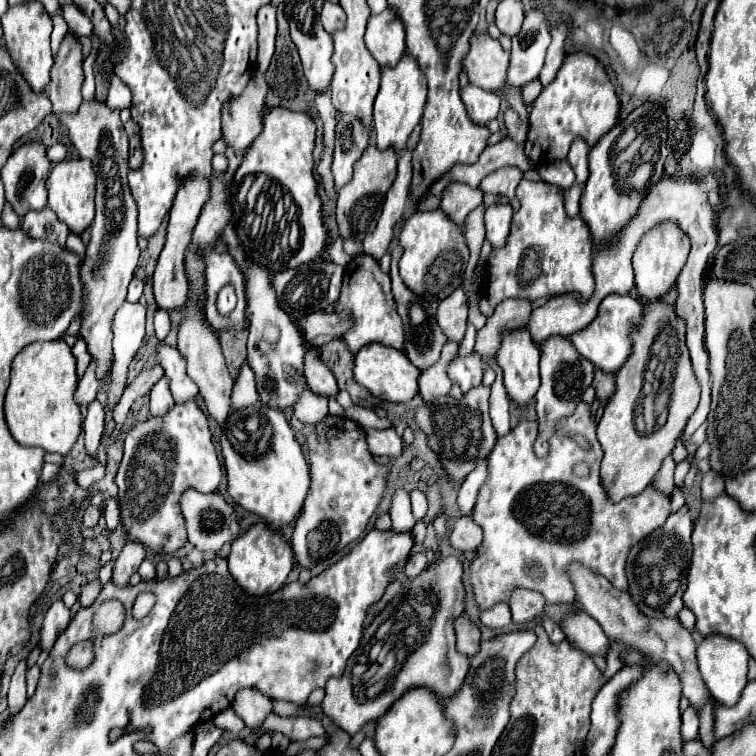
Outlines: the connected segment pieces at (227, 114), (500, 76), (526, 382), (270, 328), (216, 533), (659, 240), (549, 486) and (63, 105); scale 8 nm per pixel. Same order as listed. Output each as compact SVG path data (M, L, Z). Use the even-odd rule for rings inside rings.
M256 72L252 82L236 98L230 98L222 106L222 138L228 146L246 150L262 130L264 100L266 100L264 74Z
M474 34L470 40L470 52L464 58L464 68L472 84L482 90L502 94L506 86L510 52L502 50L498 40L488 34Z
M526 328L512 330L512 334L504 334L500 340L496 362L504 372L504 386L510 400L520 406L526 406L540 386L538 360L540 348Z
M246 258L246 268L242 270L246 278L246 314L250 320L250 336L248 336L248 364L256 374L256 384L260 390L262 404L270 408L290 408L302 390L306 390L306 380L302 376L302 358L304 358L304 338L298 328L292 324L288 314L278 306L276 292L270 284L270 274L258 266L254 266Z
M184 490L180 496L180 510L186 522L188 542L198 550L216 552L234 538L230 530L234 508L222 494Z
M662 222L660 226L654 226L644 238L640 240L640 246L634 252L632 266L636 274L636 290L644 300L658 300L662 298L670 286L676 284L676 276L680 274L686 258L690 252L690 242L686 234L676 226L676 222Z
M580 402L572 416L556 422L556 432L548 442L550 452L544 458L538 458L534 454L536 438L538 438L538 422L522 420L516 428L512 428L504 438L496 442L494 450L488 456L490 476L478 492L478 500L472 512L474 522L484 530L484 540L478 548L478 556L472 560L470 566L470 580L474 586L476 602L482 610L494 606L496 602L506 602L514 586L538 590L546 598L546 604L574 606L576 592L568 576L570 564L582 564L584 568L590 568L594 574L604 576L616 590L626 590L628 582L624 574L624 564L630 546L646 538L652 530L662 526L664 520L670 516L670 496L658 492L652 484L646 486L638 496L624 498L618 504L608 502L608 494L598 474L598 466L602 462L602 448L600 442L596 440L596 414L592 412L590 404ZM568 432L584 436L590 444L590 452L588 454L580 452L580 448L568 438ZM580 462L588 464L590 468L590 474L584 478L574 474L574 466ZM534 564L544 572L542 578L530 574L530 566Z
M68 32L60 44L60 52L56 54L52 66L52 82L46 88L54 113L76 114L82 102L80 96L84 84L82 64L84 64L84 52L80 38Z

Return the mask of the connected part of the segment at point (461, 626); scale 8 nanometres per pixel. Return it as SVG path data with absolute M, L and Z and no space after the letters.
M468 616L456 620L456 634L458 634L458 642L456 642L456 648L458 652L466 654L468 658L476 656L478 650L480 650L480 630L478 626L470 624Z

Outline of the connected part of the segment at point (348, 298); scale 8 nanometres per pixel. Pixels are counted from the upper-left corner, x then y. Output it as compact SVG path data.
M360 254L352 258L352 262L346 266L344 280L342 280L342 292L340 292L336 310L352 312L354 328L344 336L352 354L356 354L362 346L372 344L372 342L380 342L396 350L404 348L404 328L402 328L402 320L396 312L396 304L390 292L390 276L378 268L378 262L374 258Z

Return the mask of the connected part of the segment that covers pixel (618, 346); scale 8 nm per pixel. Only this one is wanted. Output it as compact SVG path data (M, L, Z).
M620 294L606 296L600 302L600 310L598 310L596 320L592 320L584 330L572 334L570 340L574 342L574 348L584 358L594 362L596 368L606 370L606 372L618 372L630 354L630 338L628 338L630 324L636 322L640 318L640 314L642 314L640 300L636 300L632 296L620 296Z

